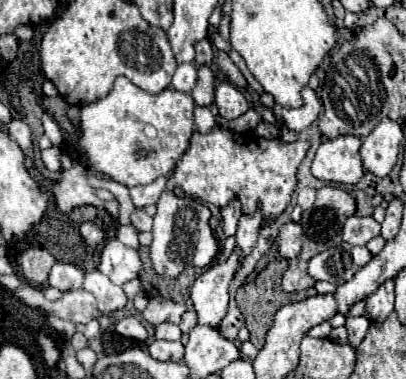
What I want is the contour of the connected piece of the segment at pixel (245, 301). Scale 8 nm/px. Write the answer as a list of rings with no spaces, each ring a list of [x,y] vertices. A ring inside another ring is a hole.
[[[279,256],[279,258],[275,258],[273,262],[269,262],[263,272],[257,274],[255,286],[243,284],[243,286],[237,290],[237,294],[235,294],[237,306],[241,308],[241,312],[243,312],[243,316],[245,316],[245,326],[247,326],[249,332],[251,332],[251,342],[253,342],[257,348],[263,348],[263,344],[265,344],[265,334],[267,334],[267,330],[271,328],[273,316],[275,316],[275,312],[277,312],[281,306],[291,304],[291,302],[299,302],[299,300],[305,300],[305,298],[317,294],[317,290],[303,290],[303,292],[293,292],[293,294],[283,292],[283,290],[281,290],[281,276],[283,276],[285,270],[287,270],[287,260]]]

